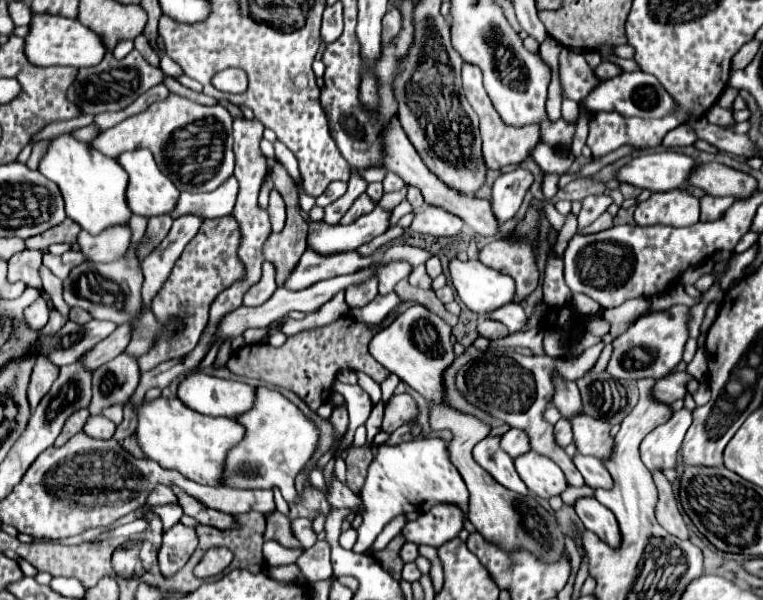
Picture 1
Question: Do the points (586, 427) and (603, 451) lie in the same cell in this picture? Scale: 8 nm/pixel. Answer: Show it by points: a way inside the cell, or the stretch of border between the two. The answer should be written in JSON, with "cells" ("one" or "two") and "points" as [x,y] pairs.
{"cells":"one","points":[[590,441]]}

